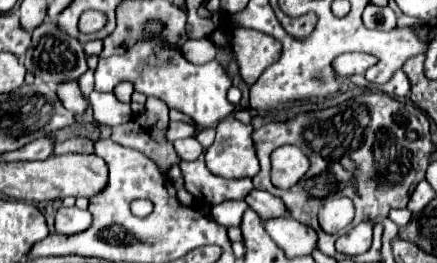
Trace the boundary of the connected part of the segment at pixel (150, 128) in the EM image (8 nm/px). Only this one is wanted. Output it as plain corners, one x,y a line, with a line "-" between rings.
148,98
144,114
136,116
128,124
112,128
112,140
122,146
144,152
158,164
160,172
166,174
166,170
172,164
180,162
172,142
164,138
166,126
168,126
168,106
162,100

